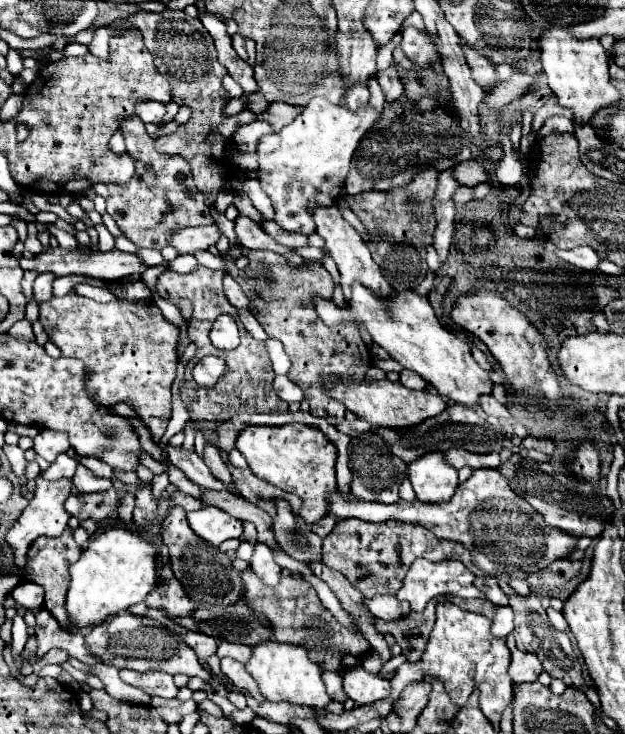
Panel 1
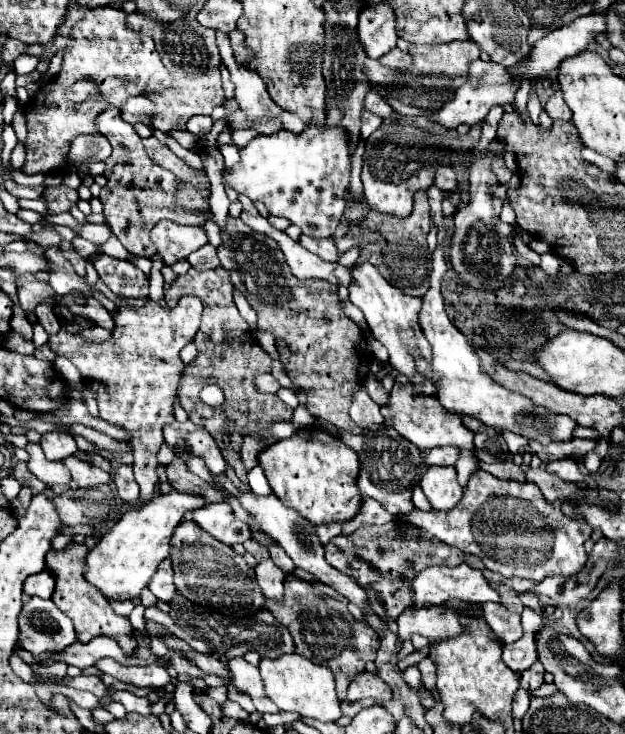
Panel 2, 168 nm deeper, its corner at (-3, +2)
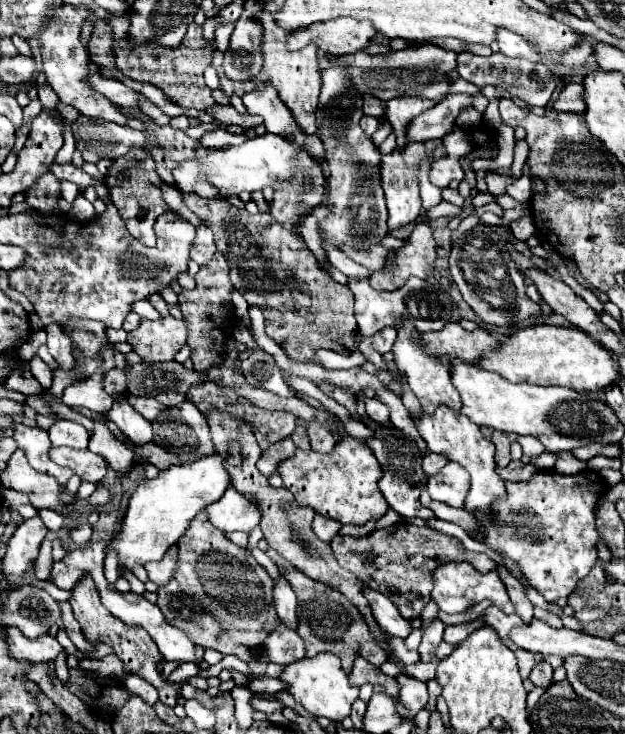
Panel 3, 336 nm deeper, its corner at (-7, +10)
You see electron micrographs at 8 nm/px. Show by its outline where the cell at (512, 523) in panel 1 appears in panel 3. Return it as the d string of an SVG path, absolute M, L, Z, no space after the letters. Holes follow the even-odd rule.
M589 469L577 475L537 471L535 477L531 477L525 483L505 483L505 485L507 485L507 499L497 503L497 513L495 513L495 521L501 521L503 527L497 529L497 525L489 525L489 521L481 521L481 517L477 517L483 531L475 539L485 543L499 555L507 555L515 559L521 565L523 573L527 575L529 583L547 601L569 597L577 587L577 583L589 575L589 571L597 561L597 543L601 541L601 537L595 527L595 507L607 491L605 479L599 475L599 483L597 483L597 473Z

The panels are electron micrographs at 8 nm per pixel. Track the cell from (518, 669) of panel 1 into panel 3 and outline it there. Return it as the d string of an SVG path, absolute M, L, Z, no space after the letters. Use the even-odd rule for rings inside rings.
M545 661L543 663L537 663L533 667L529 679L531 679L531 683L535 687L545 687L547 689L553 683L553 667L549 663L545 663Z

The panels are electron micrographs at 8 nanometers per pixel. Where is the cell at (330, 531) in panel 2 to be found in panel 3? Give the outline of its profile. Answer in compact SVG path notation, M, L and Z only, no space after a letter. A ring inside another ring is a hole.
M315 515L313 519L313 533L321 539L321 541L331 541L341 529L341 523L327 519L325 515Z

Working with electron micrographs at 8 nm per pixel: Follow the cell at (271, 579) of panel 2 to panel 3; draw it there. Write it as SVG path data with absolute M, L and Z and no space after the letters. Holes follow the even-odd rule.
M285 577L275 581L275 589L273 589L273 603L277 607L277 615L279 619L291 627L297 629L297 599L295 593L289 585L289 581Z

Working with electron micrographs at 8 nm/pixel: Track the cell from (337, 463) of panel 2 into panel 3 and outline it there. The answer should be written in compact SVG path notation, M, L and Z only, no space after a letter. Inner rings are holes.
M345 437L335 445L333 453L303 453L297 449L289 461L279 465L279 475L299 505L307 505L315 509L315 513L331 517L343 525L365 525L367 521L377 521L389 509L381 489L377 487L377 481L381 479L379 461L367 445L361 445L351 437Z

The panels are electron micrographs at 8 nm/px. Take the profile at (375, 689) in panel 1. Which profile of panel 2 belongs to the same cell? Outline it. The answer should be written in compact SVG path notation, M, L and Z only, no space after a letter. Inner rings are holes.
M359 673L351 685L349 685L349 693L347 699L349 701L361 701L361 699L373 699L377 703L381 701L389 701L393 697L391 687L375 673Z

